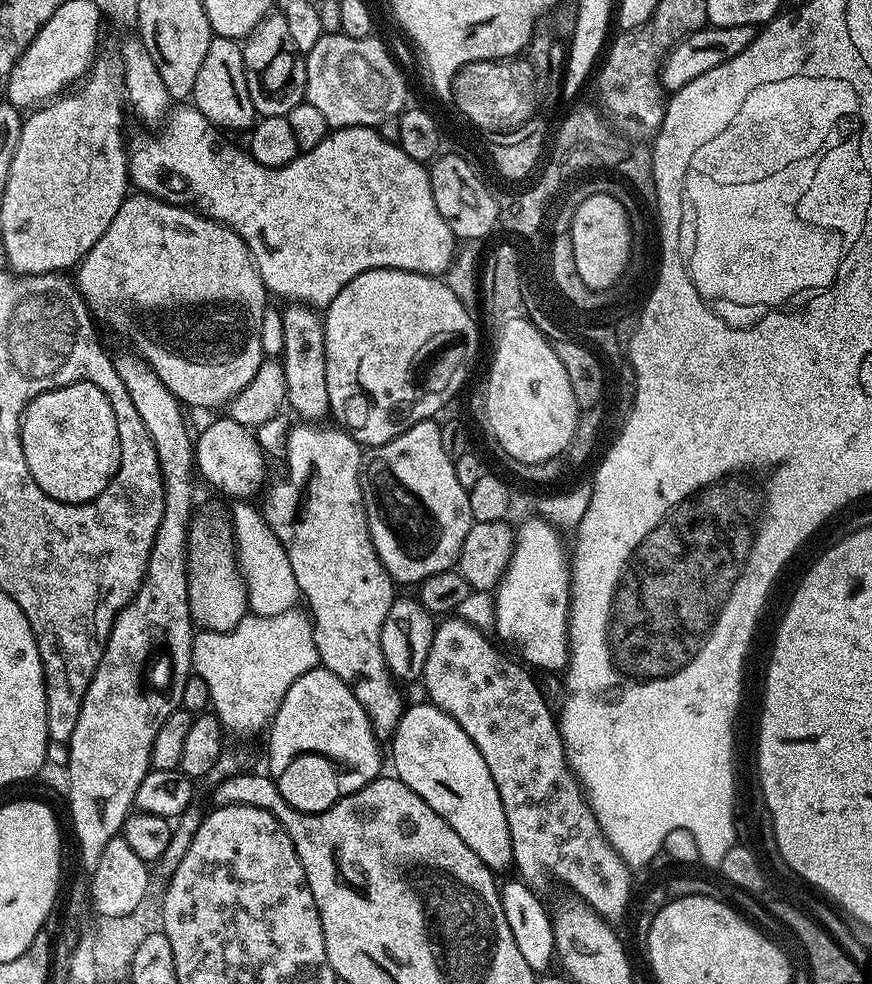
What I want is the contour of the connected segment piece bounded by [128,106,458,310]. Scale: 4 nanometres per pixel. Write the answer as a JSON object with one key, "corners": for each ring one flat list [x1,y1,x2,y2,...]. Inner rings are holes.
{"corners":[[193,106,177,107,171,113,164,130,161,136,138,145,136,149,134,147,131,149,128,162,131,183,139,191,148,193,149,196,163,197,169,204,183,205,187,201,201,216,209,217,217,224,227,224,232,231,243,238,244,244,248,247,248,253,252,256,252,261,256,263,256,269,265,288,273,297,285,296,283,298,285,301,311,304,317,310,324,310,327,309,331,300,338,298,338,294,350,281,358,278,358,274,363,272,379,268,393,268,403,272,417,272,423,276,439,277,451,264,454,254,452,250,458,246,458,241,456,235,450,230,450,226,446,226,446,218,438,214,438,205,434,203,434,190,430,190,429,169,421,161,410,158,410,154,403,152,399,144,386,142,386,138,382,138,375,127,350,126,329,131,328,136,322,138,318,146,314,146,314,150,301,152,294,158,294,162,281,168,262,166,247,151,235,152,232,148,223,148,219,138,214,134,216,133,214,125]]}

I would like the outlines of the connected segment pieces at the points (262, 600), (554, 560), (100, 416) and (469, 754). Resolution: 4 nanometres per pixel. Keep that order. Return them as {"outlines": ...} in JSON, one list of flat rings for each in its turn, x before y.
{"outlines":[[[238,498,231,503,230,531,235,547,236,565,246,589,249,611,262,617,282,615,290,608,297,607,301,599,300,587,294,577,285,547,270,529,261,509,244,500,247,499]],[[543,518,535,519,515,529,512,557,494,589,494,629,525,665,544,672,563,673,570,655,570,552,564,549,561,533,553,525]],[[85,380,36,396,21,417,20,441,23,457,39,488,63,504,79,506,95,500,121,462,113,407,104,391]],[[423,702,405,707,404,713,400,716,398,726,391,733,392,736,392,764,396,779,401,780,430,810,438,813,443,820,482,858,482,862,490,869,509,867,512,864,512,843,510,842,510,826,506,826,506,810,502,810,502,798,498,794,498,786,494,786,494,778,490,778,490,769,486,766,486,758,478,751,478,746,458,726,450,714,446,714,441,708,431,702]]]}

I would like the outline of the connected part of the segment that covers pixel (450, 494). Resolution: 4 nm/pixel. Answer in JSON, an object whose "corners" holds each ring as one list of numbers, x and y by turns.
{"corners":[[435,419,419,420,390,442,368,448,360,462,360,485,372,545,380,564,397,585,419,585,421,580,430,578,430,574,438,574,459,561,462,542,474,521,468,489,458,482,456,465,442,447,440,424]]}

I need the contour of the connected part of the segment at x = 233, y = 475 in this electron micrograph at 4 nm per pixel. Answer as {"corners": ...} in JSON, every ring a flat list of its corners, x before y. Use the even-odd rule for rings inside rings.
{"corners":[[221,418,221,420,216,420,213,422,213,424,208,424,205,426,204,429,201,430,200,436,199,432,198,435,195,437,194,440,194,447,196,449,196,471,199,473,199,475,202,477,203,483,204,480,208,484,213,484,214,487,217,488,220,492,225,492,226,495,230,496,229,498,236,498,239,497,241,494,248,494,244,492,252,492,256,488,256,483,260,480,260,468,256,464,260,464,264,460,264,456,262,453,260,453,260,444,258,441,256,441,256,436,251,427,247,424,239,424,238,422,234,422,233,420,229,420,227,418]]}

